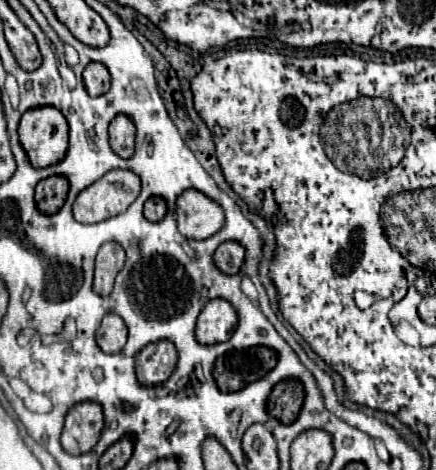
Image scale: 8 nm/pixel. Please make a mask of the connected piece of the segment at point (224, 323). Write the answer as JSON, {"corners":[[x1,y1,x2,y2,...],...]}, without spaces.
{"corners":[[209,300,197,320,197,340,201,344,225,342,237,328,237,310,227,300]]}

